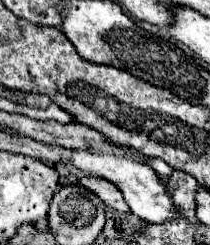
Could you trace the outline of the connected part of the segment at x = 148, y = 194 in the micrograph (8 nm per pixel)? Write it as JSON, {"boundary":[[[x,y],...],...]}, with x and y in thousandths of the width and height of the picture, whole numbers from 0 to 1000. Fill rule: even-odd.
{"boundary":[[[367,612],[348,629],[348,669],[405,702],[490,718],[500,735],[538,743],[586,784],[586,808],[614,833],[624,865],[710,914],[786,914],[795,898],[833,898],[833,882],[852,882],[852,857],[833,849],[833,824],[814,816],[795,743],[700,669],[643,661],[624,645],[567,645],[567,637],[519,637],[519,629],[433,629],[433,620],[395,620],[395,612]]]}

